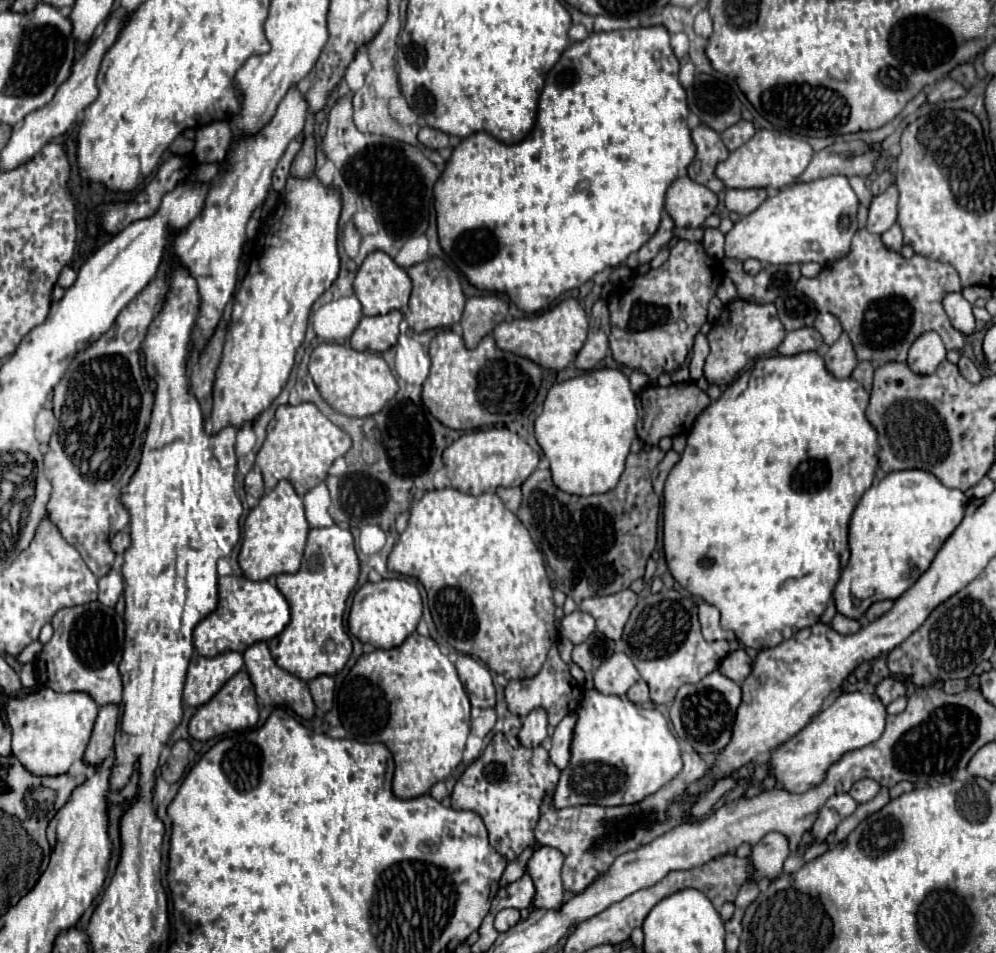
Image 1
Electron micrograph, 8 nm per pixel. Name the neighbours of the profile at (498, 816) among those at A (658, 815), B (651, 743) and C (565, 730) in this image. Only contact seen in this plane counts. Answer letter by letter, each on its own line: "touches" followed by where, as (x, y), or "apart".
A: touches (539, 820)
B: touches (557, 783)
C: touches (552, 761)

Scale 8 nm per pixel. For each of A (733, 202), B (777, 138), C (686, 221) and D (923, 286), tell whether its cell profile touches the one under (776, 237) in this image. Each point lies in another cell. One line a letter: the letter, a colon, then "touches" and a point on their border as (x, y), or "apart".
A: touches (756, 207)
B: touches (784, 187)
C: apart
D: touches (847, 252)

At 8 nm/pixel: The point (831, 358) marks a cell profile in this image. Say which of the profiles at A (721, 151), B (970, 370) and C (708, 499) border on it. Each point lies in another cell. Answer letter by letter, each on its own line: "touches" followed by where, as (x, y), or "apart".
A: apart
B: apart
C: touches (830, 371)

